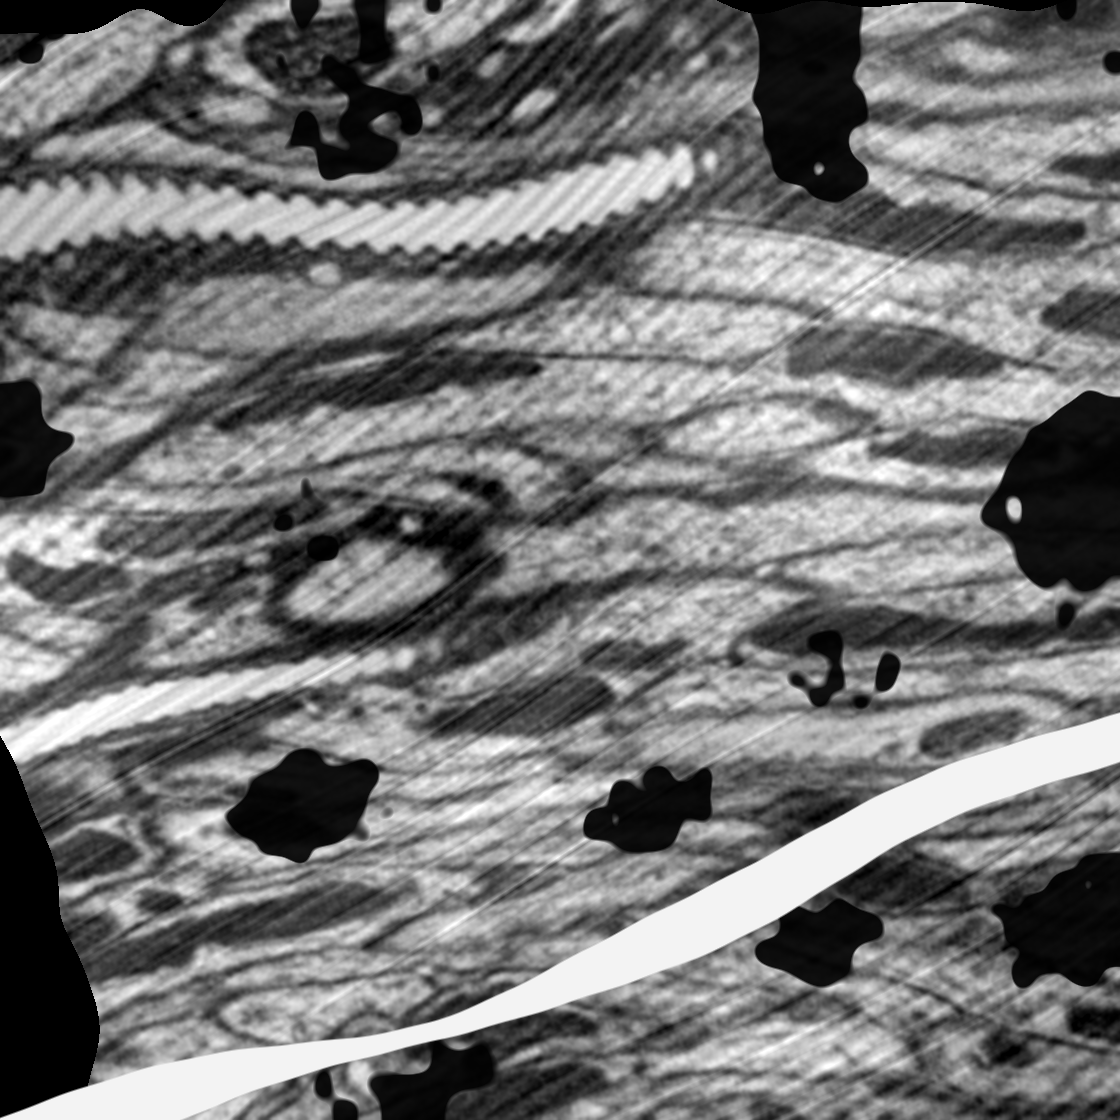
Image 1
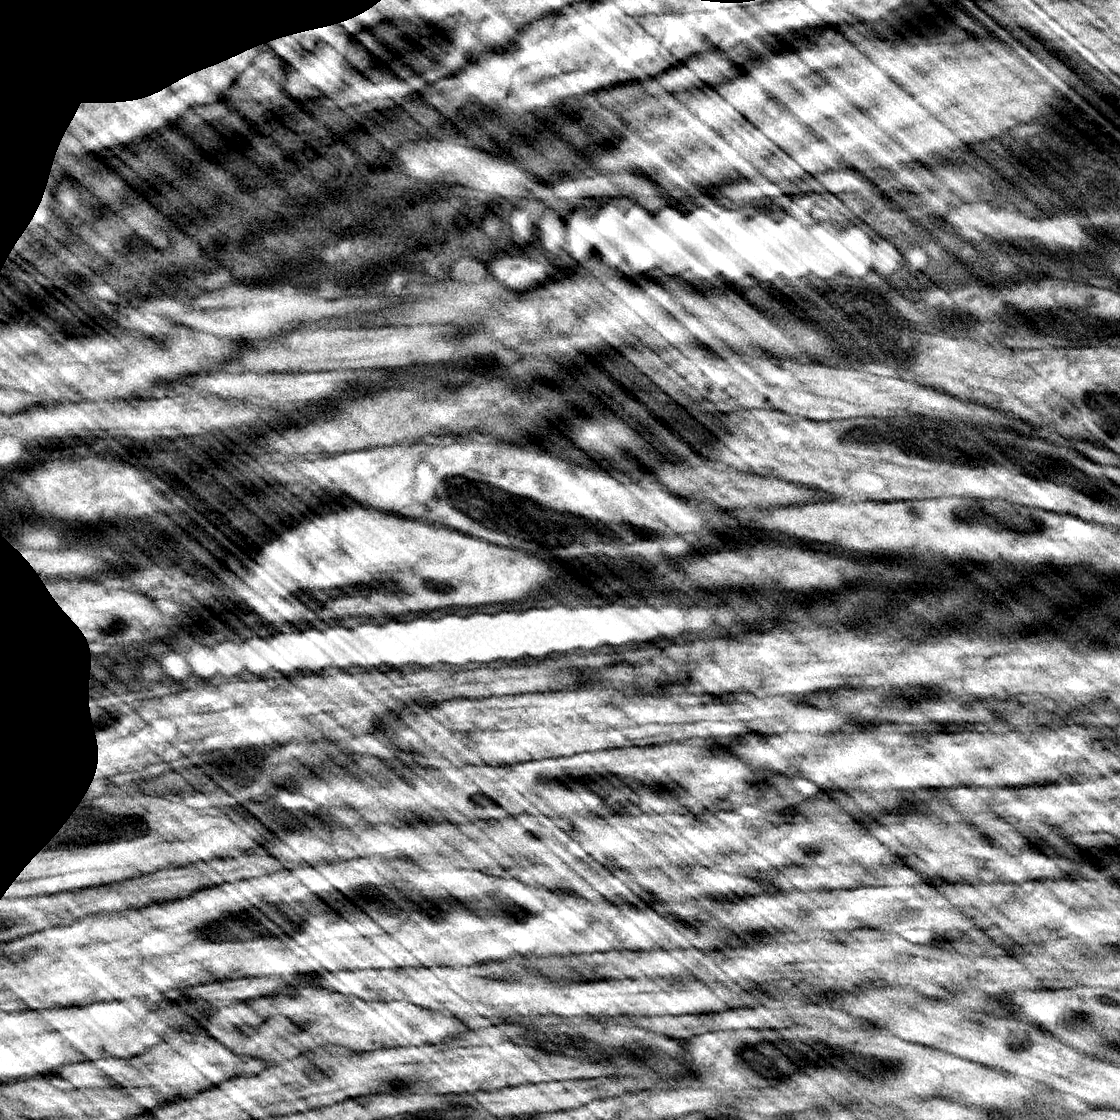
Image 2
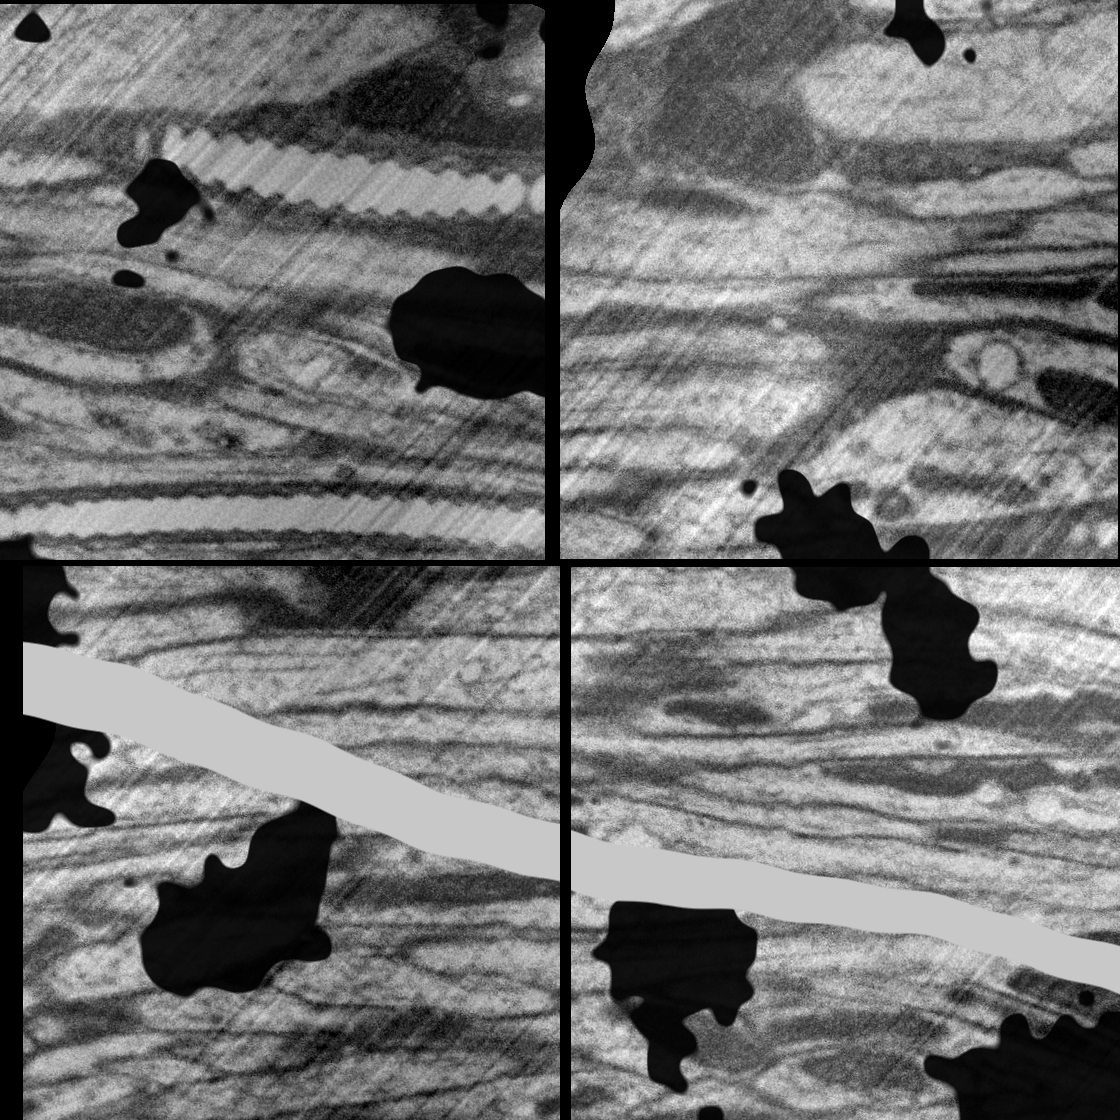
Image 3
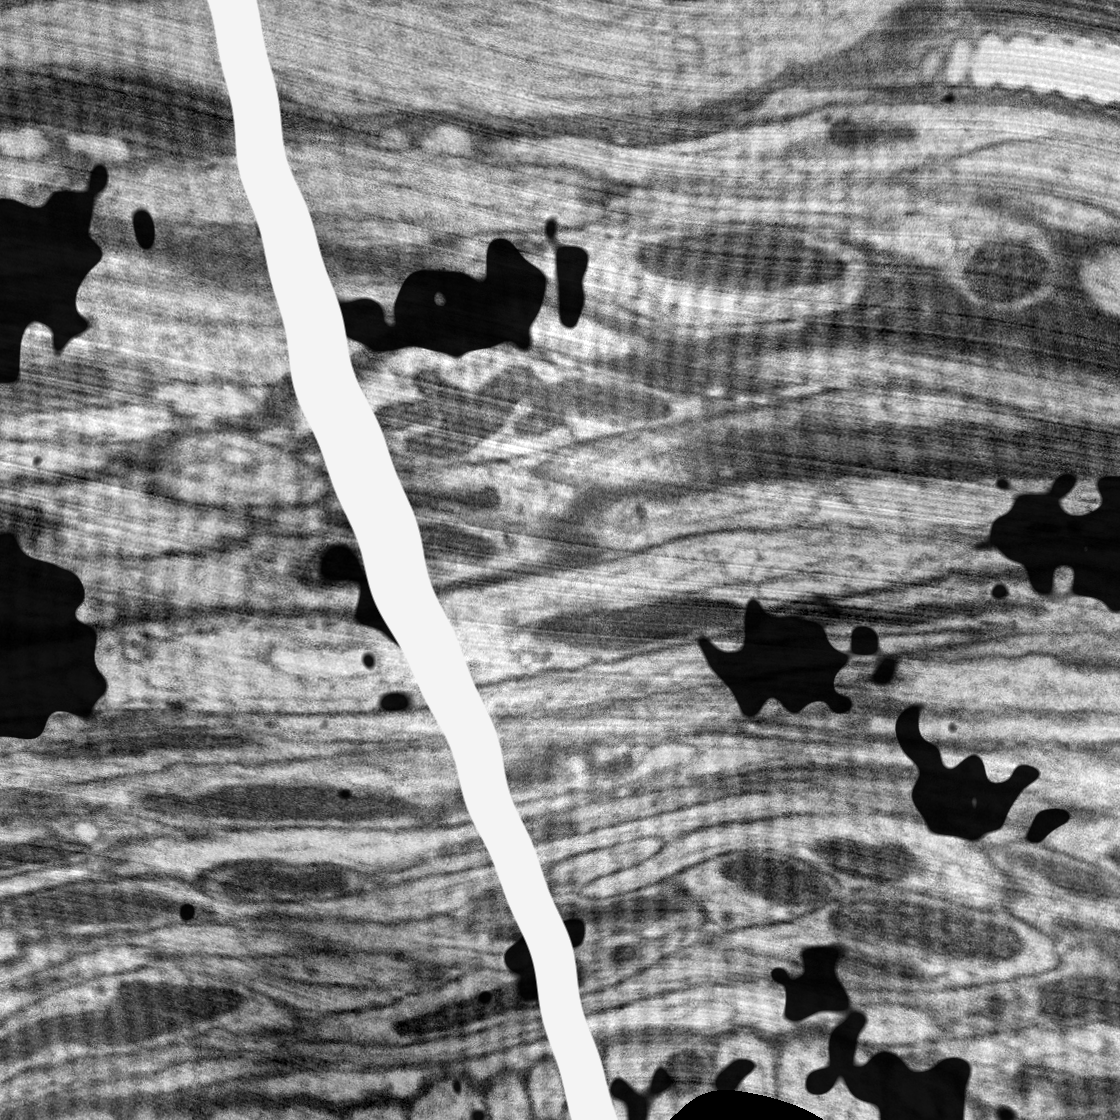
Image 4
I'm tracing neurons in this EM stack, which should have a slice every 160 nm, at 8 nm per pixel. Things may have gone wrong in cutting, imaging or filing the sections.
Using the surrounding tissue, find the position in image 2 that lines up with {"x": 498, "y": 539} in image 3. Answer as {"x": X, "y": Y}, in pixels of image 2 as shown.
{"x": 1061, "y": 625}

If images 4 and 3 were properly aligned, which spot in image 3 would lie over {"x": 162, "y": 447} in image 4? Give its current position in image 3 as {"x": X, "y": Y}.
{"x": 731, "y": 498}

